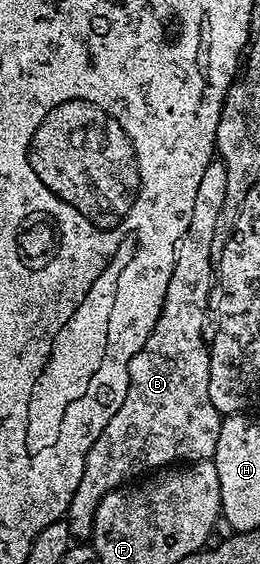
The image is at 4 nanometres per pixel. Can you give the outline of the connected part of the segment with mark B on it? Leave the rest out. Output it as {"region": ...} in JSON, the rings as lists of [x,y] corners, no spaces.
{"region":[[[215,158],[209,166],[205,166],[201,186],[197,186],[197,198],[193,201],[193,218],[189,218],[189,230],[185,230],[175,251],[173,274],[169,278],[169,290],[165,290],[165,302],[157,318],[157,326],[153,326],[153,334],[149,334],[145,346],[141,346],[133,362],[129,362],[129,390],[125,394],[125,402],[121,402],[121,410],[117,410],[117,414],[109,418],[109,426],[105,426],[101,438],[97,438],[97,442],[93,442],[87,452],[81,482],[77,482],[77,490],[71,496],[71,505],[67,507],[65,517],[72,537],[90,537],[95,511],[107,492],[124,487],[128,482],[142,477],[148,470],[166,468],[174,465],[176,461],[194,462],[214,457],[217,434],[221,434],[223,421],[213,402],[209,402],[211,353],[205,336],[203,340],[203,315],[207,312],[207,299],[210,296],[212,299],[213,296],[213,257],[217,252],[215,231],[217,214],[221,214],[221,205],[224,202],[225,166],[222,160]]]}

